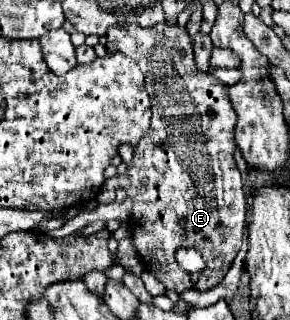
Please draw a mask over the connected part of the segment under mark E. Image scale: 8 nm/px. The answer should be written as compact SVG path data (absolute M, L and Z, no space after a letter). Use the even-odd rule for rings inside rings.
M159 23L153 27L129 27L129 29L109 29L107 37L109 51L121 51L123 55L137 61L141 71L145 73L145 89L151 97L151 127L135 145L135 155L131 165L127 165L127 173L119 177L119 185L133 199L131 213L131 235L133 243L143 259L143 265L167 287L177 293L185 289L209 291L221 283L225 273L229 271L239 247L245 229L245 213L247 201L241 189L241 173L235 165L233 153L235 145L235 113L229 101L227 87L209 73L201 73L195 65L193 57L193 39L189 37L185 27ZM179 247L193 247L203 253L207 261L207 269L197 283L191 283L189 273L185 273L177 261L175 251Z

